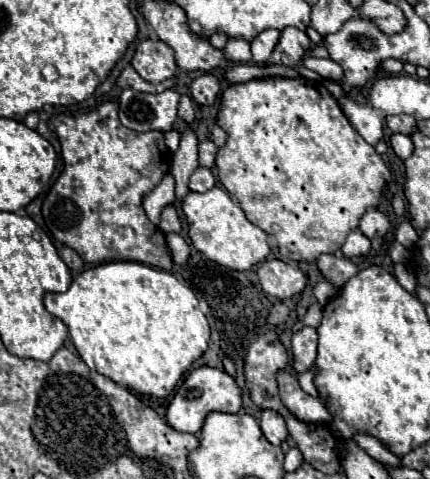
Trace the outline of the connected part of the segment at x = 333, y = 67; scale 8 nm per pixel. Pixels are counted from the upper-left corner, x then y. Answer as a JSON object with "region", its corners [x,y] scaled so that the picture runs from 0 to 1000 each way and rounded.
{"region":[[[714,119],[709,127],[705,127],[705,136],[714,140],[714,144],[728,144],[728,148],[737,148],[747,161],[756,161],[756,165],[774,165],[774,169],[798,169],[798,144],[779,132],[779,127],[770,127],[770,123],[737,123],[737,119]]]}

